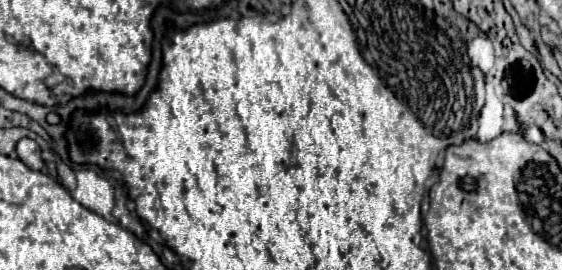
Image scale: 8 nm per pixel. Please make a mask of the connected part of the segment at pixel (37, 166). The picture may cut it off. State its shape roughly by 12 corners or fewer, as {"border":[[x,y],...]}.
{"border":[[22,138],[18,158],[32,170],[42,170],[40,146]]}

